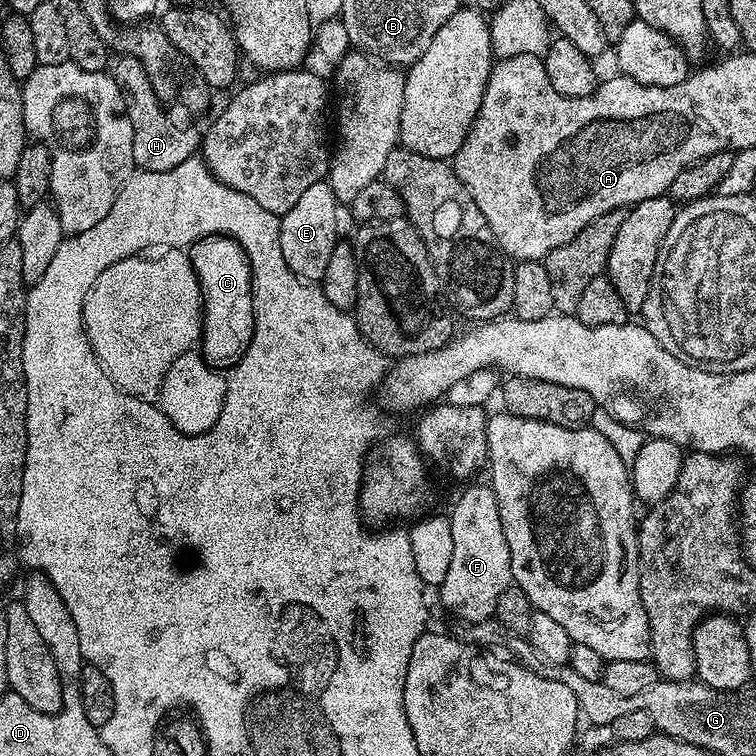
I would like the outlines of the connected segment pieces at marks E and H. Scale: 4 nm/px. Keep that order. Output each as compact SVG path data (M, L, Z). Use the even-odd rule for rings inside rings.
M327 179L314 182L314 186L310 186L299 198L298 202L294 202L294 206L290 206L290 210L286 210L286 214L280 217L280 229L278 230L278 246L282 246L282 258L286 258L286 266L290 266L298 279L305 282L320 282L329 265L330 254L333 253L338 241L336 231L340 228L340 212L334 190L331 189Z
M121 55L119 59L114 79L124 95L124 109L128 111L130 126L134 130L135 167L142 172L161 172L182 166L186 158L197 155L201 147L201 129L191 128L188 124L175 124L168 117L169 109L156 97L150 78L136 56Z

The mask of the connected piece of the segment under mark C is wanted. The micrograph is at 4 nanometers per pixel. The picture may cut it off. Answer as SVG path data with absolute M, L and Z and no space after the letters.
M225 234L195 240L187 249L187 254L204 299L202 355L211 368L231 370L239 363L242 354L246 354L252 342L258 312L254 303L252 268L248 265L248 255L237 240Z

